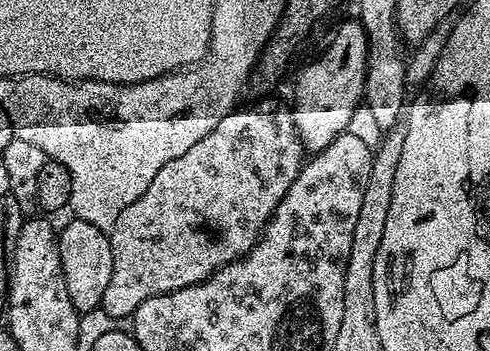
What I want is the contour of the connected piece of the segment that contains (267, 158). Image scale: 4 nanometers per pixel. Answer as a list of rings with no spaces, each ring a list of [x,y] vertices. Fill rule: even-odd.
[[[270,100],[259,101],[262,103],[255,110],[235,108],[225,114],[200,144],[192,144],[184,156],[168,160],[156,172],[152,184],[148,184],[144,196],[120,212],[113,230],[109,231],[114,248],[114,275],[108,280],[108,288],[104,288],[101,313],[110,318],[129,319],[144,300],[204,281],[220,267],[244,257],[258,241],[304,165],[291,111],[278,110],[276,103],[266,101]]]

